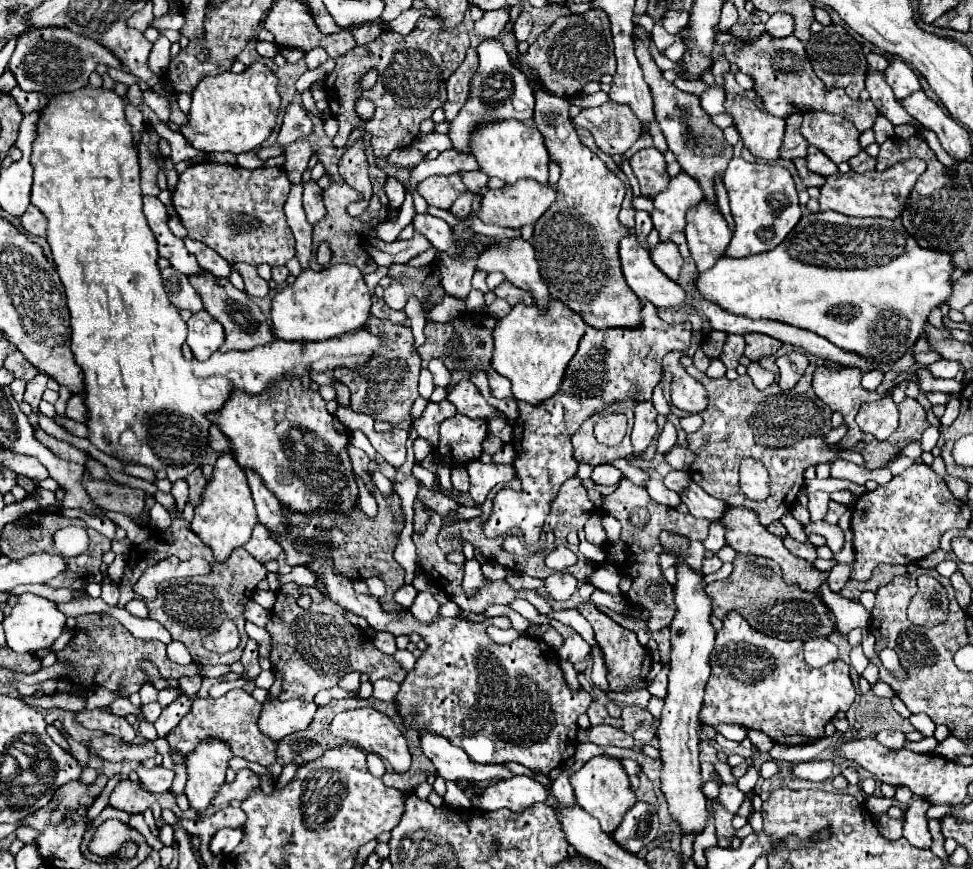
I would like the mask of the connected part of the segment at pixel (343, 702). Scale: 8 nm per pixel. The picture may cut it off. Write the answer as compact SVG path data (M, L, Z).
M372 696L366 700L359 697L334 699L332 703L320 707L314 715L314 721L304 731L292 733L278 741L278 763L282 767L290 765L290 763L294 763L296 767L302 767L302 765L318 759L320 755L324 755L324 751L328 751L332 747L332 733L328 731L328 725L334 719L334 715L338 711L366 706L373 707L373 700L376 709L376 703L379 700L373 698Z

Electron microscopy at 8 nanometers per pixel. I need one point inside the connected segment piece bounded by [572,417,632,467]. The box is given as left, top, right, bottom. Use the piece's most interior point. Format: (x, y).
(586, 449)

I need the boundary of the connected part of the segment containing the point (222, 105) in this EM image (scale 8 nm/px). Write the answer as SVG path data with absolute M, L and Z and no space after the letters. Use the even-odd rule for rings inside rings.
M252 63L242 73L220 73L214 77L204 77L194 93L188 123L182 127L182 135L192 143L192 147L206 153L230 151L244 153L256 151L276 127L276 117L280 111L280 91L278 77L264 63Z

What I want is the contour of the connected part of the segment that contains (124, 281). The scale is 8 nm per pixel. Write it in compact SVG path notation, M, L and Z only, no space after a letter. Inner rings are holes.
M82 87L78 91L72 91L68 95L54 95L48 99L48 103L40 109L38 121L36 121L36 139L32 143L32 155L30 155L30 163L34 167L34 185L32 185L32 205L36 205L48 219L48 233L46 239L52 247L52 257L54 257L54 265L56 271L62 279L62 285L66 287L66 299L68 299L68 309L70 309L70 327L72 327L72 353L76 363L80 365L82 373L84 373L84 405L86 405L86 427L88 427L88 441L92 445L96 445L100 451L120 459L122 463L132 463L132 465L146 465L150 467L154 473L164 471L166 477L170 481L176 479L186 479L194 469L198 469L200 465L204 465L208 457L208 431L212 427L212 421L208 419L208 415L218 413L226 401L230 399L234 389L246 391L250 395L258 395L268 391L272 385L278 385L280 381L292 381L294 377L302 379L304 375L314 373L326 373L326 371L334 371L336 367L346 367L350 371L358 371L360 367L364 367L376 351L382 349L384 345L384 337L382 335L374 335L370 333L370 329L364 325L356 331L338 335L338 337L330 337L324 341L270 341L266 345L254 347L252 351L228 351L228 353L220 353L216 351L212 355L212 359L206 361L188 361L182 355L182 345L185 343L188 328L187 324L182 321L180 311L170 303L170 299L166 297L164 285L162 285L162 277L160 277L160 269L158 269L158 243L154 239L152 229L148 227L144 213L142 213L142 191L140 191L140 165L138 165L138 151L134 147L134 137L132 137L132 125L128 123L126 115L124 115L124 97L116 95L114 89L106 89L106 87ZM132 429L138 437L138 443L134 447L120 447L118 437L122 431Z

